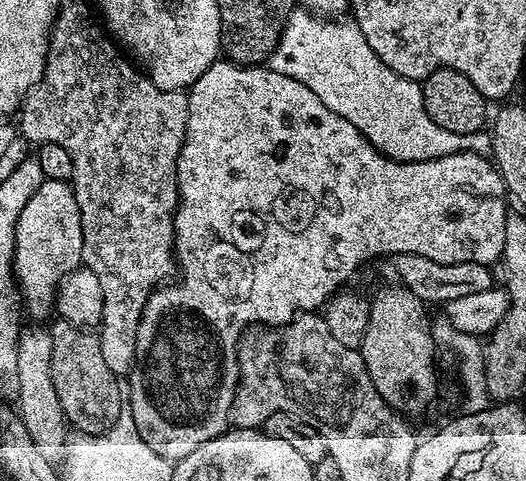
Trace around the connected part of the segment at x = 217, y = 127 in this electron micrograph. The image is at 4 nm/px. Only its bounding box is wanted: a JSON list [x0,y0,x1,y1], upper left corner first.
[126,60,510,464]

